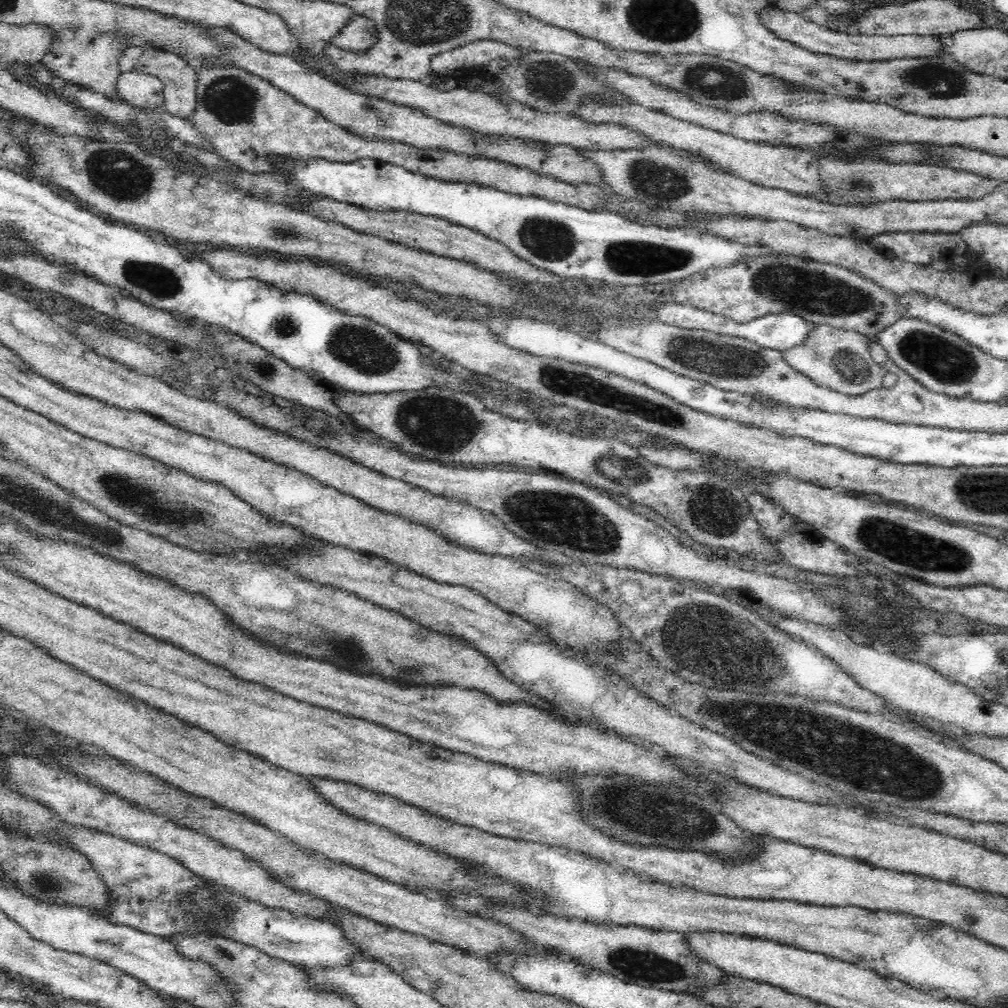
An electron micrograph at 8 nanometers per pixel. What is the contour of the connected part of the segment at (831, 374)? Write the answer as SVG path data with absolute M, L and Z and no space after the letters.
M814 324L802 344L780 351L782 359L792 368L811 378L818 386L824 386L845 395L860 396L875 388L882 388L882 380L888 374L887 365L876 364L868 351L868 337L852 329L834 328L831 324Z

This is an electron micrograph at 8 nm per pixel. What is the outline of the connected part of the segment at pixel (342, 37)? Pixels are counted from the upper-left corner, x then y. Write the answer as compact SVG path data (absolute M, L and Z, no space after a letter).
M358 15L356 20L344 27L342 32L332 38L330 43L346 51L358 53L372 48L378 37L379 32L374 22L368 17Z

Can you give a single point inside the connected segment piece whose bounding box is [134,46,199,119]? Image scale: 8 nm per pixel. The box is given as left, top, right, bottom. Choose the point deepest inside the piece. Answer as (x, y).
(180, 78)

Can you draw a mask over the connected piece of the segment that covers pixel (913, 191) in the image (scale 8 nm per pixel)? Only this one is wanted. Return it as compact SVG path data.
M817 158L822 168L823 184L830 191L830 195L820 195L817 199L830 204L876 204L878 202L888 202L895 200L902 201L943 201L957 200L969 201L980 200L987 197L1000 186L1001 180L980 176L967 170L954 169L948 166L924 166L922 164L908 163L886 163L884 159L876 162L869 162L864 159L856 159L855 162L845 162L844 159Z

